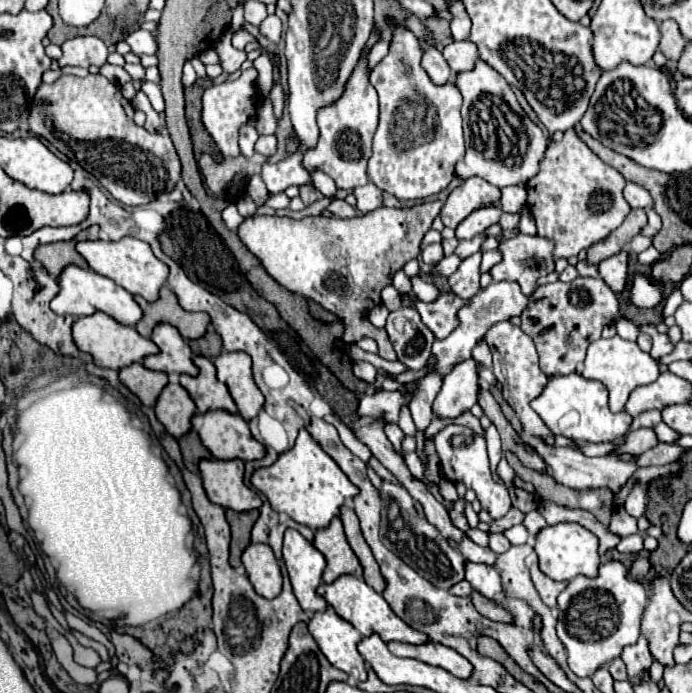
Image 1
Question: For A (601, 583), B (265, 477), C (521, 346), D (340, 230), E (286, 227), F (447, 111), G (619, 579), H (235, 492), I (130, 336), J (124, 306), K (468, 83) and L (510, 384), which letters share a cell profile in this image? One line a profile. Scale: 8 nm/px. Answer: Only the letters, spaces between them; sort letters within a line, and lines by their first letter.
A G
B
C L
D E
F
H
I
J
K

